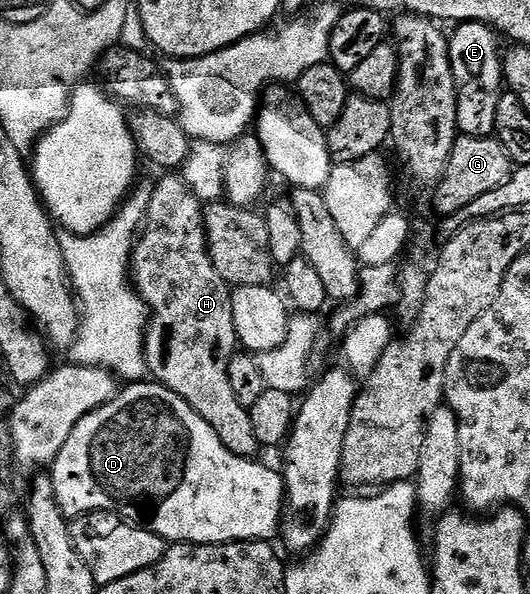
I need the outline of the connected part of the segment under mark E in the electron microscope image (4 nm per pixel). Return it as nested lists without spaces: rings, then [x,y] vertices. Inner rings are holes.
[[[462,24],[448,36],[450,66],[456,79],[456,126],[462,136],[492,136],[498,118],[498,98],[505,91],[501,37],[485,24]]]

